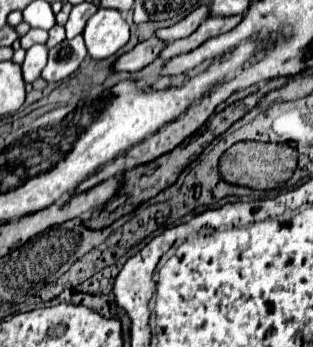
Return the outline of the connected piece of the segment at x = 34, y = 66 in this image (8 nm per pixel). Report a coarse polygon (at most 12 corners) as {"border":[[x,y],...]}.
{"border":[[31,46],[21,64],[23,80],[35,82],[45,68],[47,46]]}

